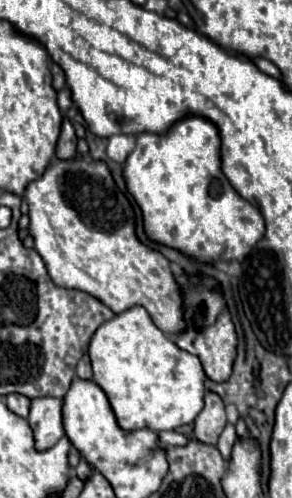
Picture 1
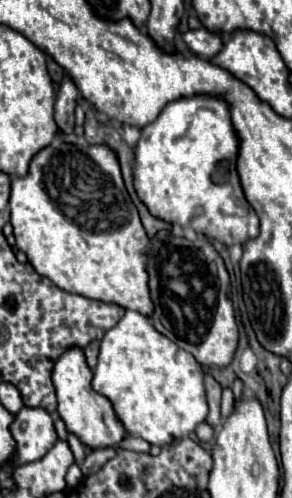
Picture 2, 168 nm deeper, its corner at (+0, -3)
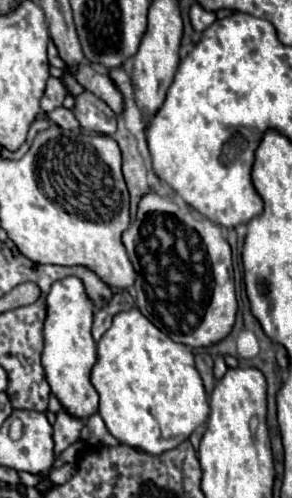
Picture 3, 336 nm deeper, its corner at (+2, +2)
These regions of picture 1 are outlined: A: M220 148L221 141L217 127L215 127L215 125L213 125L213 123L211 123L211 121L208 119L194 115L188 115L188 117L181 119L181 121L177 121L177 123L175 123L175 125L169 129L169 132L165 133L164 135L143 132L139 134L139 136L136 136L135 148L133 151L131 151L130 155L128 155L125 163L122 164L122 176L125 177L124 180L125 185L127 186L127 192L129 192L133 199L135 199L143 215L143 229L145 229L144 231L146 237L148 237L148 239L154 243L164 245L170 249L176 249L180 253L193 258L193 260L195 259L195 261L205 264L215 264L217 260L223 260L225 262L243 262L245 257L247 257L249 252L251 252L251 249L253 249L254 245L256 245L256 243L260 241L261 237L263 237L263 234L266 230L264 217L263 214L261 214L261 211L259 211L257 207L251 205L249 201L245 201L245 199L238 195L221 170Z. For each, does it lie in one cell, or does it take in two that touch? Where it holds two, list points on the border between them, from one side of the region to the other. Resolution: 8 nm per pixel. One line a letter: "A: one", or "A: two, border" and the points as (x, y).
A: one

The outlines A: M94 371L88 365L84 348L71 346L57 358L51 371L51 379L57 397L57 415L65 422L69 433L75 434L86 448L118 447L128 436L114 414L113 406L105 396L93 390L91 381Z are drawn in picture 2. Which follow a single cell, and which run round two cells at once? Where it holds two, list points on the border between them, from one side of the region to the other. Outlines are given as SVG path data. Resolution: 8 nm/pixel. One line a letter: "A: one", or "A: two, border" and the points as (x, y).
A: one

